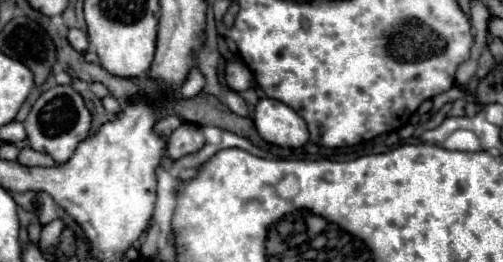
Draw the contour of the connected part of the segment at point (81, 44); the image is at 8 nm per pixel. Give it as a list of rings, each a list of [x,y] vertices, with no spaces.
[[[72,28],[72,30],[68,32],[68,42],[70,42],[70,46],[74,46],[74,50],[78,50],[78,52],[86,52],[86,50],[88,50],[88,36],[86,36],[82,30]]]

